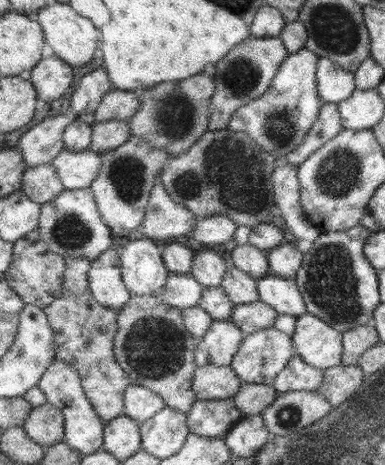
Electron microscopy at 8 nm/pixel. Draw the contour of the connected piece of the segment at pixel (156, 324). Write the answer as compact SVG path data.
M133 296L117 316L117 362L126 370L132 383L158 392L167 406L188 415L198 400L193 390L195 371L199 368L196 358L198 339L186 329L183 310L170 305L161 296Z

